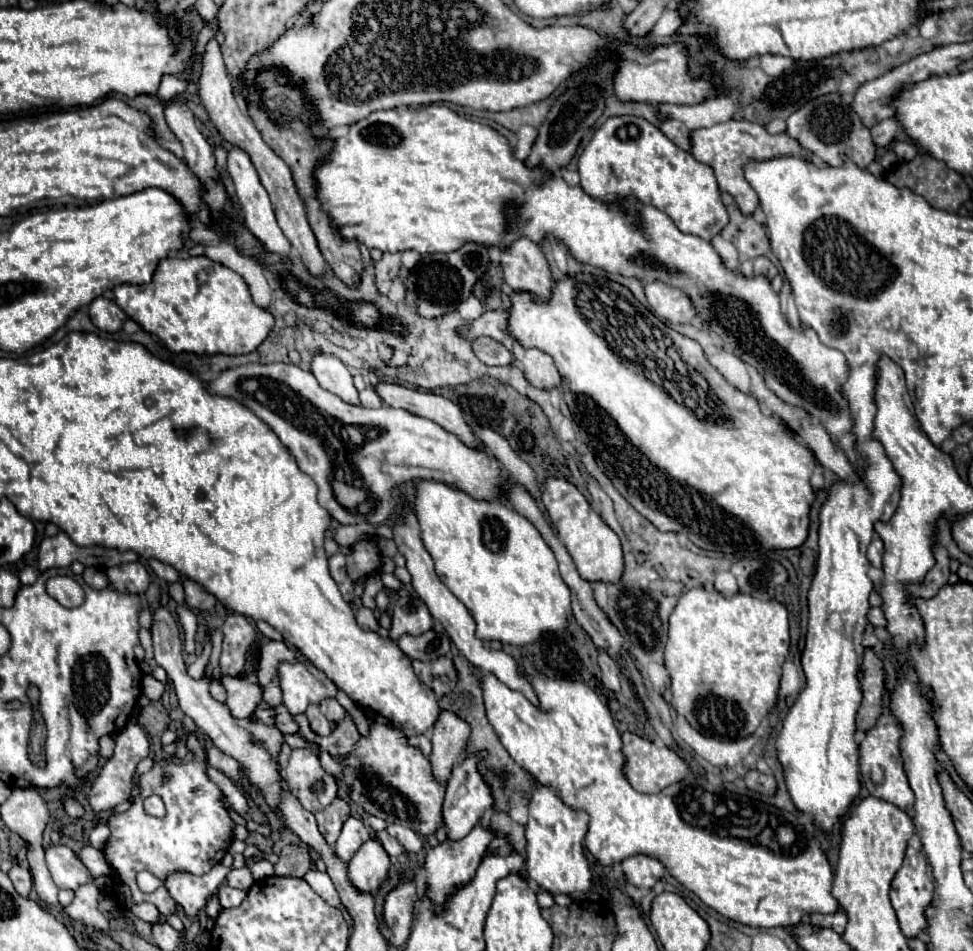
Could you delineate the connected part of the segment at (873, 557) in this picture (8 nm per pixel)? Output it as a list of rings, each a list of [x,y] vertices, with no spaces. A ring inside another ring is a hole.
[[[879,537],[871,541],[871,545],[867,549],[867,559],[871,561],[873,567],[881,567],[881,561],[883,561],[883,541]]]

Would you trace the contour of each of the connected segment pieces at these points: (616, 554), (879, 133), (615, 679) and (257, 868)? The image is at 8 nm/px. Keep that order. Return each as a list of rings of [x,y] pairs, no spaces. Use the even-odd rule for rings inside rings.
[[[547,479],[543,491],[545,509],[559,533],[559,539],[567,547],[569,555],[573,557],[579,575],[585,581],[603,581],[603,583],[617,583],[623,575],[623,549],[617,533],[589,507],[587,499],[565,479]]]
[[[895,117],[883,119],[883,121],[875,123],[875,125],[871,127],[871,135],[873,135],[873,139],[875,139],[875,145],[887,147],[887,145],[895,139],[897,129],[899,129],[899,121],[897,121]]]
[[[599,651],[599,667],[601,667],[601,681],[611,691],[621,691],[621,677],[617,661],[607,653]]]
[[[265,859],[256,861],[255,864],[248,864],[248,869],[251,871],[255,881],[274,875],[273,865]]]

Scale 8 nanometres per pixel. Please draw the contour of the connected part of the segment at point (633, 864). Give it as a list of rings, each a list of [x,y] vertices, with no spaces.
[[[647,855],[627,857],[621,863],[621,867],[623,867],[627,883],[641,887],[641,889],[651,889],[665,873],[665,867],[657,859],[651,859]]]

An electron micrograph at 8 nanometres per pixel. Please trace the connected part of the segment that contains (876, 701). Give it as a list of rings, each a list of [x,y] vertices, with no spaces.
[[[871,647],[865,649],[865,659],[857,677],[863,691],[863,703],[857,713],[857,727],[867,731],[877,723],[885,695],[885,667]]]

